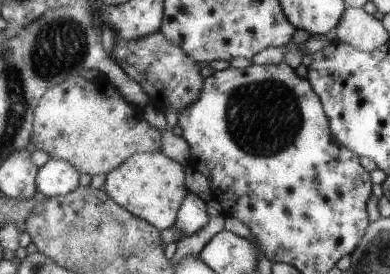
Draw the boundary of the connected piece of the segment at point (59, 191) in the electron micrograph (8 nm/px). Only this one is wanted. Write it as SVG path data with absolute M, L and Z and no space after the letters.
M49 159L38 171L36 186L41 194L55 197L80 188L79 170L65 160Z

